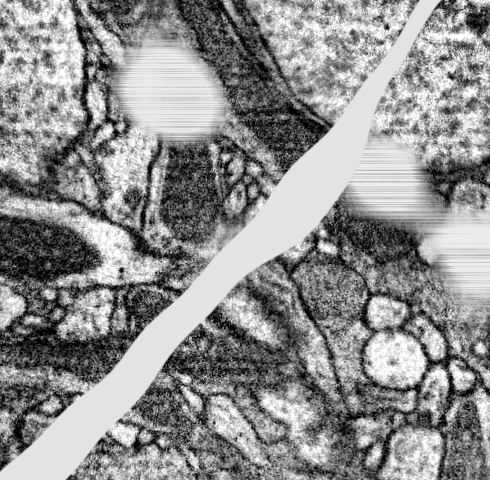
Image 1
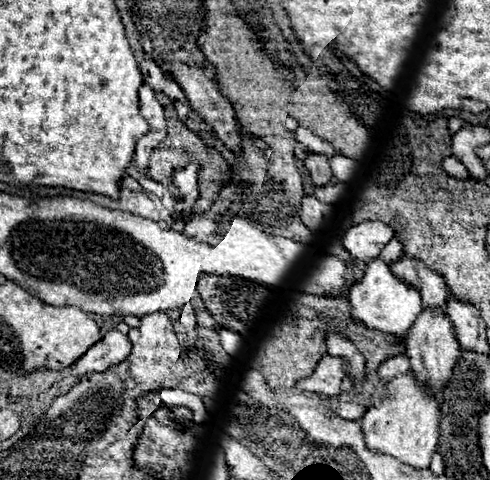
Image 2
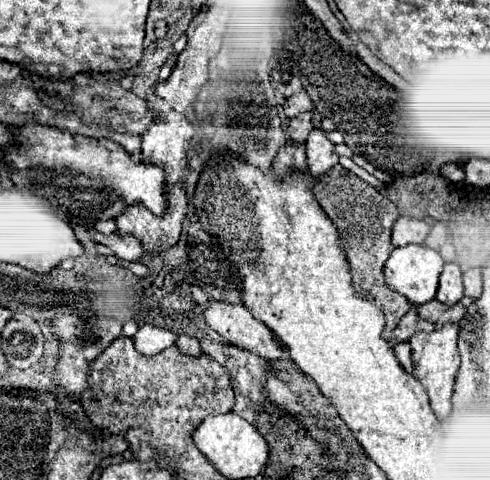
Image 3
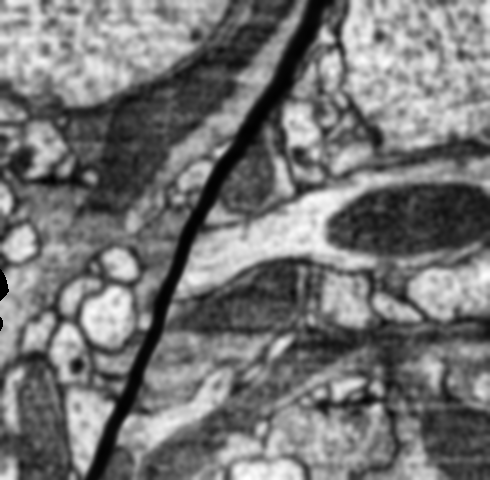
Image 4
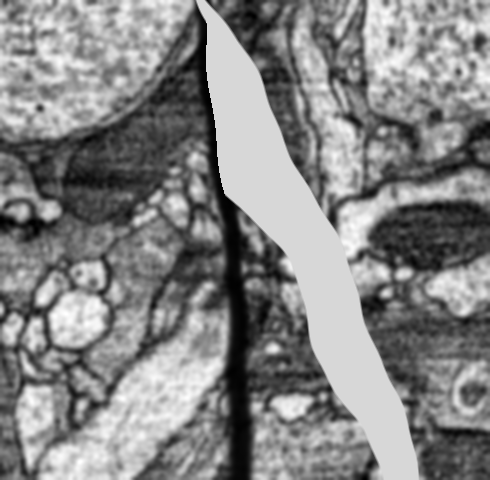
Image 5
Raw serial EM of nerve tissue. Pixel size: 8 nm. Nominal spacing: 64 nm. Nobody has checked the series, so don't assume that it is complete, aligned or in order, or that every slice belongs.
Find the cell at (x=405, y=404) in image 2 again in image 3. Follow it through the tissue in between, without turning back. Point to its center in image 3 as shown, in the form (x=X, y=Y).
(x=435, y=361)

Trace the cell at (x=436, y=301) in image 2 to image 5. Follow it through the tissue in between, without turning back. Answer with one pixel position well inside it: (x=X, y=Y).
(x=55, y=284)

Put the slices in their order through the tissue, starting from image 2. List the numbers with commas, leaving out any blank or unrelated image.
2, 4, 1, 5, 3

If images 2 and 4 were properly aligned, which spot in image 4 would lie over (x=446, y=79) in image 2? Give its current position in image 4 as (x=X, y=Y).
(x=64, y=77)

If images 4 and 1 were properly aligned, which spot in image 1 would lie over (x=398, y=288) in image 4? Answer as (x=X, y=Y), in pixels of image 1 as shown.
(x=35, y=308)

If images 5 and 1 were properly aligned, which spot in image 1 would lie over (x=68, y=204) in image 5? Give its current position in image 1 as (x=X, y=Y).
(x=408, y=240)

